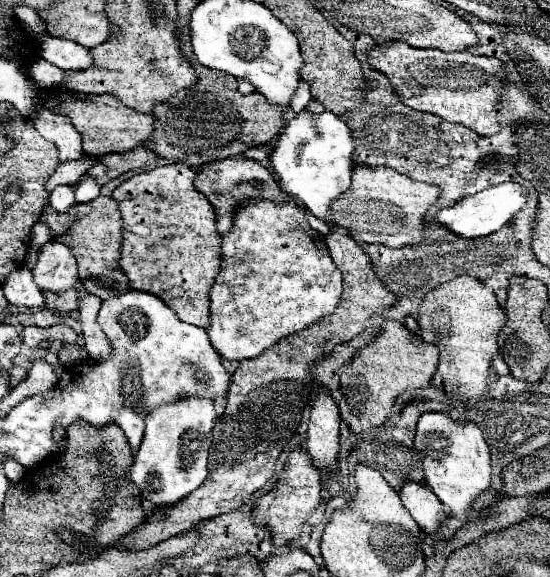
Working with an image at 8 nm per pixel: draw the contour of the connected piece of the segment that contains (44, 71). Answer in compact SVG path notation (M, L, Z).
M37 59L31 69L29 69L29 75L31 79L39 85L39 87L47 87L47 89L53 89L53 87L61 87L63 79L65 79L65 71L61 71L59 67L51 65L49 61L45 59Z

